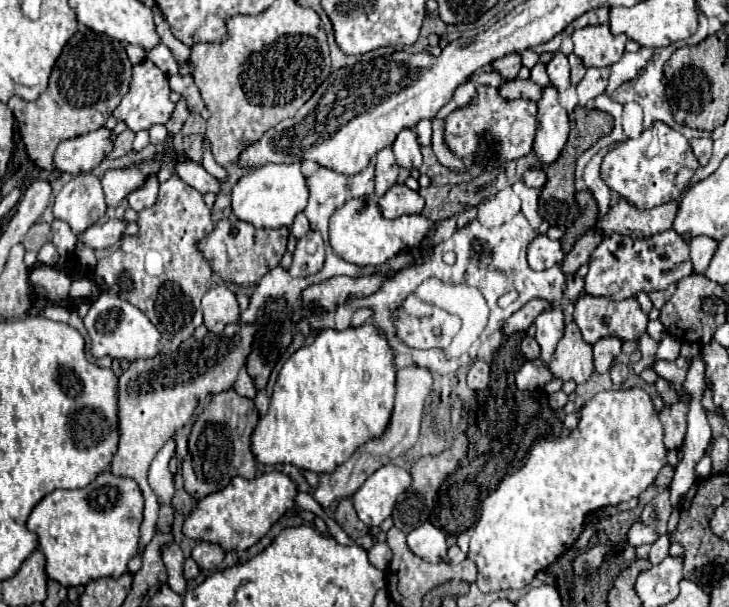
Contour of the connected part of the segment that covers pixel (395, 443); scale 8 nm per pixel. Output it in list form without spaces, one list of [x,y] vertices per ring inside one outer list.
[[[408,365],[404,369],[398,369],[398,377],[396,377],[396,405],[394,405],[394,413],[392,413],[392,419],[390,419],[390,425],[386,429],[386,433],[380,437],[380,439],[374,439],[374,441],[368,441],[364,443],[362,447],[356,449],[356,453],[346,461],[342,463],[334,473],[324,473],[320,475],[320,485],[316,487],[314,491],[314,499],[316,503],[322,507],[322,509],[330,509],[334,511],[336,505],[346,499],[346,497],[352,497],[360,487],[362,483],[376,471],[380,469],[382,465],[390,463],[392,459],[404,455],[418,439],[418,431],[420,431],[420,421],[422,421],[422,411],[424,411],[424,403],[428,395],[430,395],[430,387],[432,387],[432,373],[424,367],[418,367],[418,365]]]

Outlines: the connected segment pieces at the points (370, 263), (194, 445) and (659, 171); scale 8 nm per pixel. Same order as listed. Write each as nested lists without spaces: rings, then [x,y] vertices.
[[[366,195],[346,201],[330,217],[330,247],[332,251],[360,267],[380,267],[408,247],[416,247],[430,231],[430,223],[424,215],[402,215],[398,219],[386,219],[380,215],[378,197]]]
[[[234,389],[216,393],[210,405],[196,417],[190,437],[188,437],[188,455],[182,461],[184,489],[190,497],[202,499],[210,493],[222,491],[232,477],[254,477],[256,475],[256,457],[250,449],[250,435],[258,423],[258,411],[252,399],[236,395]]]
[[[656,121],[644,135],[618,143],[602,161],[602,179],[610,189],[618,191],[638,209],[652,209],[664,205],[672,199],[680,199],[680,193],[686,181],[692,179],[698,169],[698,161],[690,149],[688,139],[668,127],[666,123]]]

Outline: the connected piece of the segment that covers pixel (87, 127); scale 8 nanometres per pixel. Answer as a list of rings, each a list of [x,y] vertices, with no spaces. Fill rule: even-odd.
[[[80,25],[74,37],[64,45],[52,75],[48,89],[36,101],[24,101],[10,97],[8,107],[18,121],[22,141],[28,157],[44,171],[54,169],[54,149],[72,137],[100,129],[112,111],[120,105],[130,85],[132,63],[118,39]]]

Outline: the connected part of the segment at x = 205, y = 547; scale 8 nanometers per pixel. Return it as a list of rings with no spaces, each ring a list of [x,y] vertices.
[[[200,541],[200,543],[194,547],[194,551],[192,551],[192,559],[194,559],[194,561],[200,565],[200,569],[204,569],[204,571],[216,567],[218,563],[222,563],[224,555],[226,555],[226,551],[224,551],[220,545],[208,543],[208,541]]]

